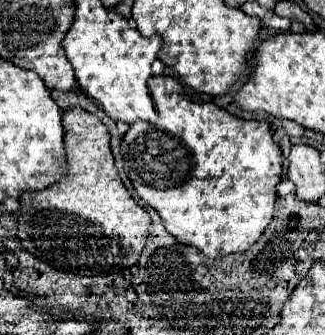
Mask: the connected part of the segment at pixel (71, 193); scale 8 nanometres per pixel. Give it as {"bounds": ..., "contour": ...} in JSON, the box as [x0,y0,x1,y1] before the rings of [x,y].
{"bounds":[19,108,151,276],"contour":[[[83,108],[63,112],[67,178],[41,192],[21,194],[19,238],[25,250],[57,270],[97,276],[131,268],[145,248],[151,216],[123,186],[109,148],[107,126]]]}

